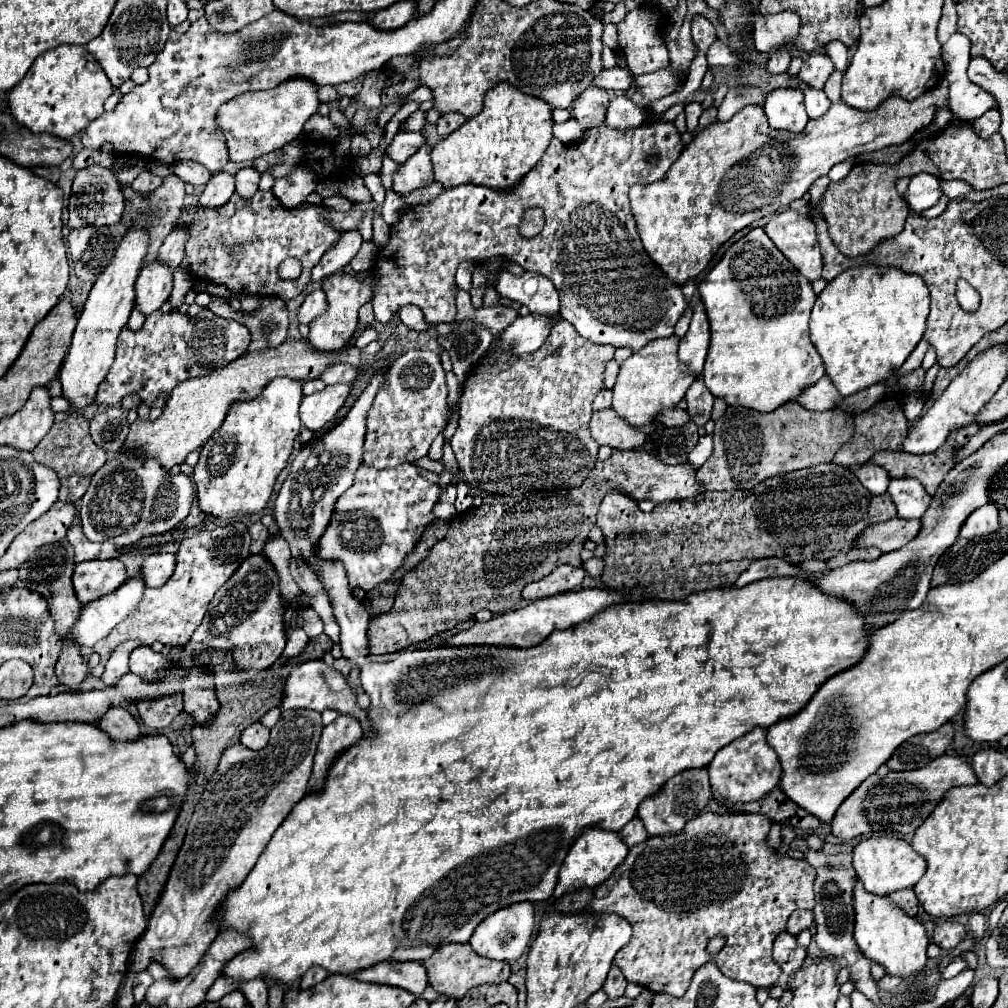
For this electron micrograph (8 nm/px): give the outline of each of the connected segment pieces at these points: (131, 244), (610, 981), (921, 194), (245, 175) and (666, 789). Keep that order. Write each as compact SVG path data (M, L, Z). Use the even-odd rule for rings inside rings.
M132 225L122 235L114 259L110 265L102 271L102 275L96 279L96 283L90 289L90 295L80 311L80 319L76 325L76 331L72 335L72 345L68 349L68 355L64 359L62 371L60 371L60 383L62 383L62 395L74 405L74 407L86 407L94 401L94 395L98 391L98 385L104 381L106 373L110 371L114 357L116 357L116 339L120 329L128 323L130 311L134 309L134 283L140 273L142 259L148 251L148 231L146 227Z
M612 967L610 973L608 973L608 979L606 979L606 983L604 983L602 989L606 991L608 999L618 999L618 997L624 995L626 985L628 985L628 981L626 981L626 977L622 975L622 971L620 971L618 967Z
M918 173L910 179L908 185L908 195L906 195L906 203L912 211L924 211L928 207L934 207L938 203L938 199L942 197L942 189L940 189L940 179L936 179L930 173Z
M244 167L236 173L236 193L240 197L250 199L258 191L260 183L260 173L254 167Z
M686 769L678 775L674 775L670 781L662 785L658 795L652 795L648 801L642 801L638 807L638 815L644 821L644 827L650 837L654 835L666 835L666 833L678 833L684 829L686 821L700 815L702 809L708 805L712 797L710 783L708 783L708 771L704 769Z

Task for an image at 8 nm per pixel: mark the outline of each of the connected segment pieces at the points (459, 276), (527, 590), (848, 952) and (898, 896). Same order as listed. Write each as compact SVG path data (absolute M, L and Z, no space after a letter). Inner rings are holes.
M463 261L458 265L455 281L459 288L470 291L472 285L472 275L476 269L476 263Z
M560 565L548 577L526 585L522 589L522 597L528 599L528 601L534 601L534 599L540 599L540 597L572 591L572 589L576 589L582 583L584 577L586 577L586 569L582 565L580 567Z
M824 843L820 851L806 849L804 859L816 869L816 881L814 881L814 893L816 893L816 907L814 907L814 919L816 919L816 935L814 941L818 947L834 959L840 967L846 967L850 971L850 981L854 987L864 993L872 1003L882 1005L876 981L870 975L872 961L858 951L858 945L854 943L854 869L852 869L852 845L850 843Z
M904 889L904 891L896 891L890 895L890 901L896 903L906 915L914 917L918 913L918 899L914 895L912 889Z

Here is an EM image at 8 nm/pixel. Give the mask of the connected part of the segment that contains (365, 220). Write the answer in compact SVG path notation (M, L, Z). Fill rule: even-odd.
M367 210L364 212L362 220L358 224L358 231L362 235L362 238L364 241L371 241L372 240L372 234L373 234L373 216L374 211L373 210Z

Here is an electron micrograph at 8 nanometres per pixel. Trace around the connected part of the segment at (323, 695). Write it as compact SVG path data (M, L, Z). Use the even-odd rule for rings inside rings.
M314 659L314 661L306 661L302 663L298 669L294 669L288 677L286 677L286 697L282 699L282 709L314 709L314 711L324 711L324 709L334 709L338 713L350 713L356 719L360 719L364 733L372 731L370 725L366 723L366 711L360 709L356 705L356 695L352 693L352 689L348 687L344 675L340 675L338 671L330 669L322 659Z

